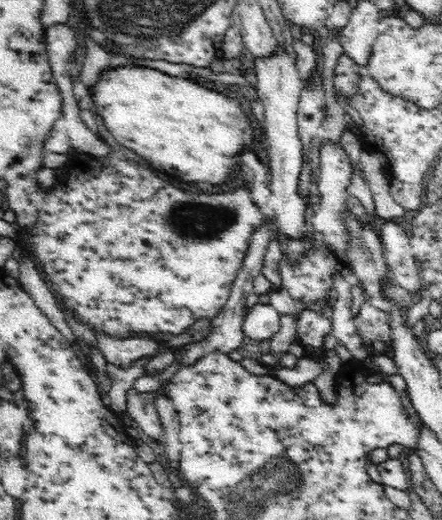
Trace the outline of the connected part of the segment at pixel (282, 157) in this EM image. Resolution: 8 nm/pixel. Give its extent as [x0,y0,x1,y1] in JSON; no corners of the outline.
[254,47,303,191]

